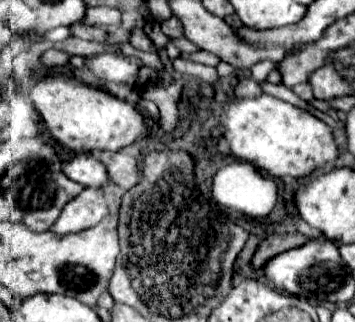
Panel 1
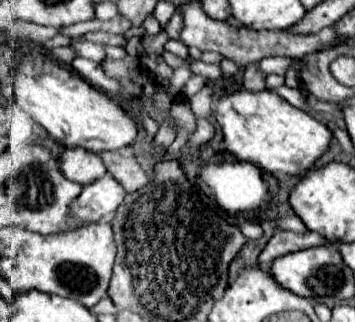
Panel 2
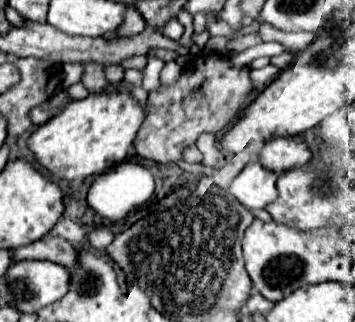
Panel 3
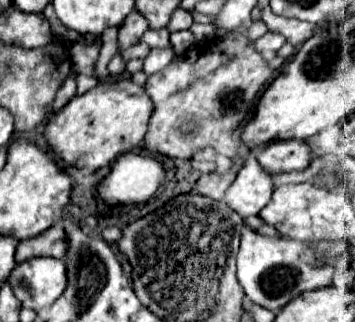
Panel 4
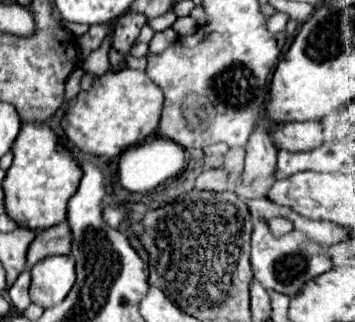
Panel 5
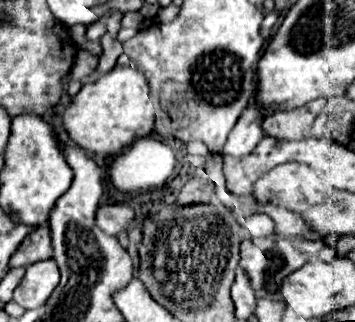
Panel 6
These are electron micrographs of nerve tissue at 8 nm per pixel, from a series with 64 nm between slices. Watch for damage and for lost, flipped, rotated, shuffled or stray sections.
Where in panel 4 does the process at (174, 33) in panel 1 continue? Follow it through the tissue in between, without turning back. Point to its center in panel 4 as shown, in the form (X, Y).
(183, 20)

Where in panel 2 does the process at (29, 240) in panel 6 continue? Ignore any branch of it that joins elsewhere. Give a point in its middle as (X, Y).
(286, 242)

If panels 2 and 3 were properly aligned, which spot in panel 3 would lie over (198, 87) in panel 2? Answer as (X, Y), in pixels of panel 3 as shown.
(152, 95)

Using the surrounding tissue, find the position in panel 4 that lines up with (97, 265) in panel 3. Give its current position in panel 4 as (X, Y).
(101, 257)

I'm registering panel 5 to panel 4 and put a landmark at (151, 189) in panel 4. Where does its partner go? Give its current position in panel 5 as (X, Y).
(159, 178)

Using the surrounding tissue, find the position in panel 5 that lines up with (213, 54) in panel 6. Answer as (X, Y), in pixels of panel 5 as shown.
(232, 63)

